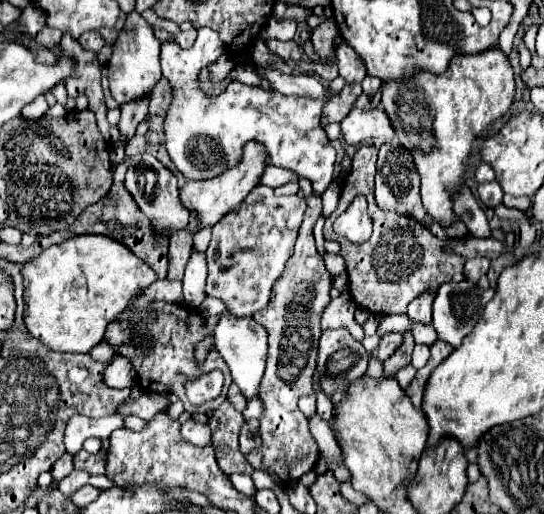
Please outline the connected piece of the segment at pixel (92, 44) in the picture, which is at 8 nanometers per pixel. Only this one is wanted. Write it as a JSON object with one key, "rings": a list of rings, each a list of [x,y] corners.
{"rings":[[[90,30],[90,34],[82,34],[82,38],[78,40],[80,42],[80,46],[84,48],[84,50],[92,50],[92,52],[100,52],[102,50],[102,46],[104,46],[104,42],[102,42],[102,36],[100,34],[94,34],[94,30]]]}

